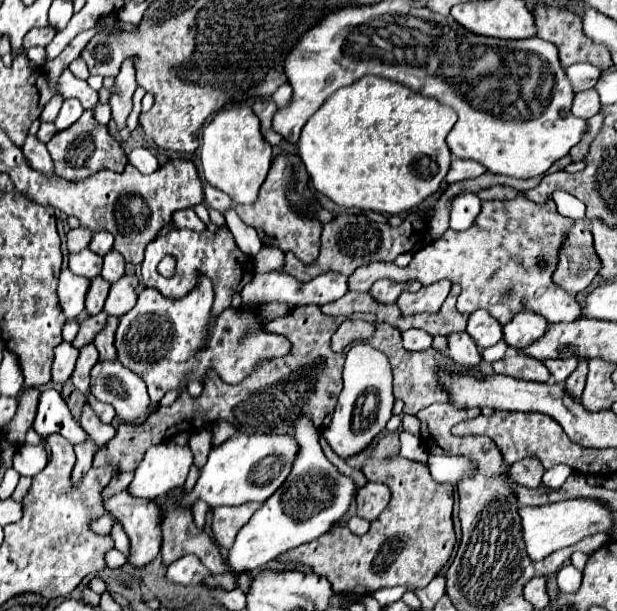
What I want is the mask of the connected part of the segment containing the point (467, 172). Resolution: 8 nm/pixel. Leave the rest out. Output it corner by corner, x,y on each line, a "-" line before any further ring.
453,159
451,169
447,173
447,183
457,183
457,181
465,181
465,179
475,179
479,175
483,175
487,169
481,163
475,161
465,161
465,159

